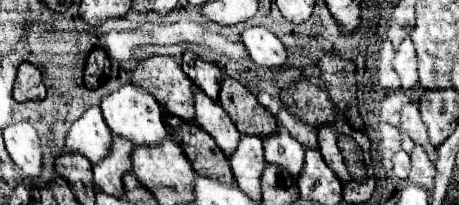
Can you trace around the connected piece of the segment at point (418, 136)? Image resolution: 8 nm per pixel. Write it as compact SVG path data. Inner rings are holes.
M414 102L406 104L402 108L402 128L410 134L410 138L418 144L424 146L424 150L428 152L428 156L434 160L436 158L436 150L430 148L430 142L428 142L428 136L426 136L426 128L420 120L420 112L418 112L418 106Z

